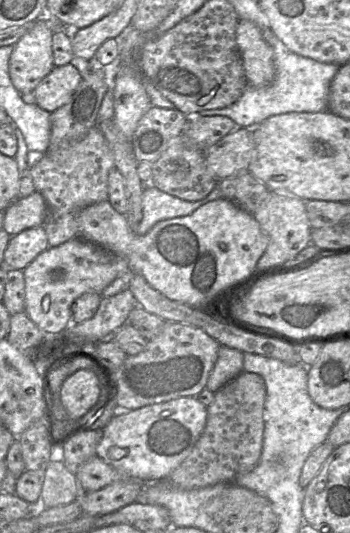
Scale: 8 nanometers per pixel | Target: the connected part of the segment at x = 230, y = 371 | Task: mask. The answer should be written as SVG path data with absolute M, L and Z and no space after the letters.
M220 346L216 363L207 380L206 388L215 393L243 371L244 353Z

